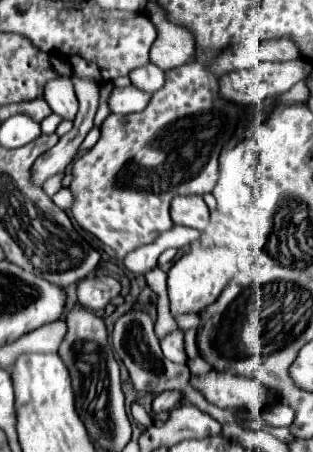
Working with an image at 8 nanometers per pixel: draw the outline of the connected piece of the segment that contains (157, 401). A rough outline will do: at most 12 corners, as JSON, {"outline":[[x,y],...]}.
{"outline":[[166,390],[154,398],[154,412],[172,410],[182,392]]}

